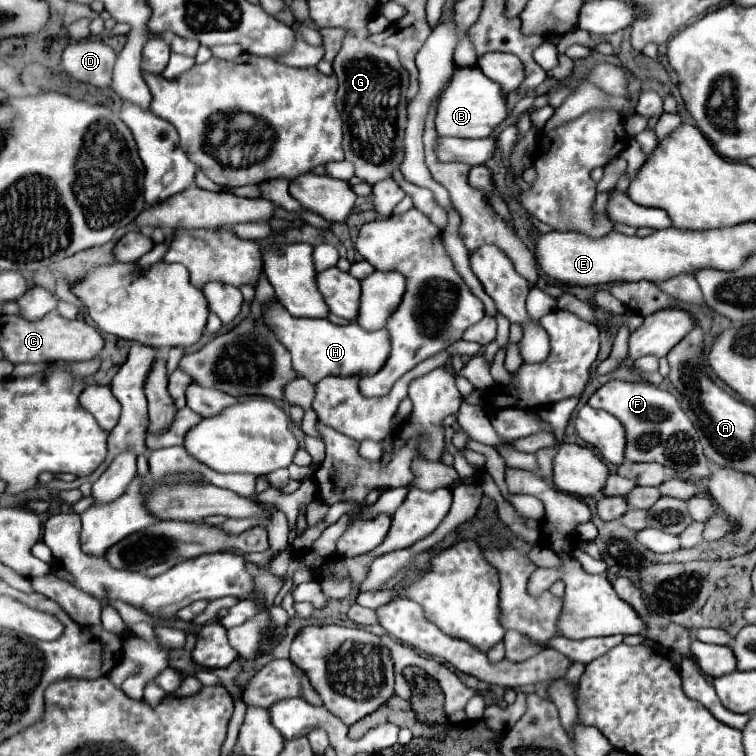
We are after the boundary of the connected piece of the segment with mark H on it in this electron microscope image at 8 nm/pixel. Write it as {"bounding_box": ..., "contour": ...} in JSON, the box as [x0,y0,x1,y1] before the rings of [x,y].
{"bounding_box":[264,301,390,383],"contour":[[[280,301],[268,305],[268,311],[264,313],[264,323],[272,329],[276,339],[290,351],[294,371],[308,377],[312,383],[318,383],[328,375],[364,377],[368,373],[376,373],[376,369],[380,369],[380,365],[384,365],[384,361],[388,359],[390,345],[386,329],[370,333],[354,323],[340,327],[330,323],[328,319],[296,319],[280,305]]]}

